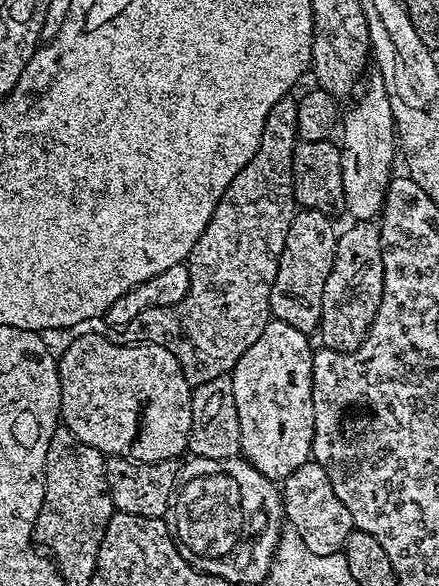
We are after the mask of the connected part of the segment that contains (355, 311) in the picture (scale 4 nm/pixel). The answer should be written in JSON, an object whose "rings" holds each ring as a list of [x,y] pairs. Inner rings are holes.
{"rings":[[[358,220],[350,223],[350,228],[346,232],[342,231],[337,238],[337,253],[335,254],[335,262],[331,266],[331,274],[327,278],[327,286],[323,288],[323,310],[321,311],[321,326],[319,329],[320,343],[326,348],[335,350],[336,352],[354,352],[367,338],[367,334],[371,330],[371,326],[375,322],[375,314],[379,310],[379,302],[383,298],[383,280],[380,279],[383,274],[383,254],[381,253],[381,226],[380,223],[373,220]]]}

